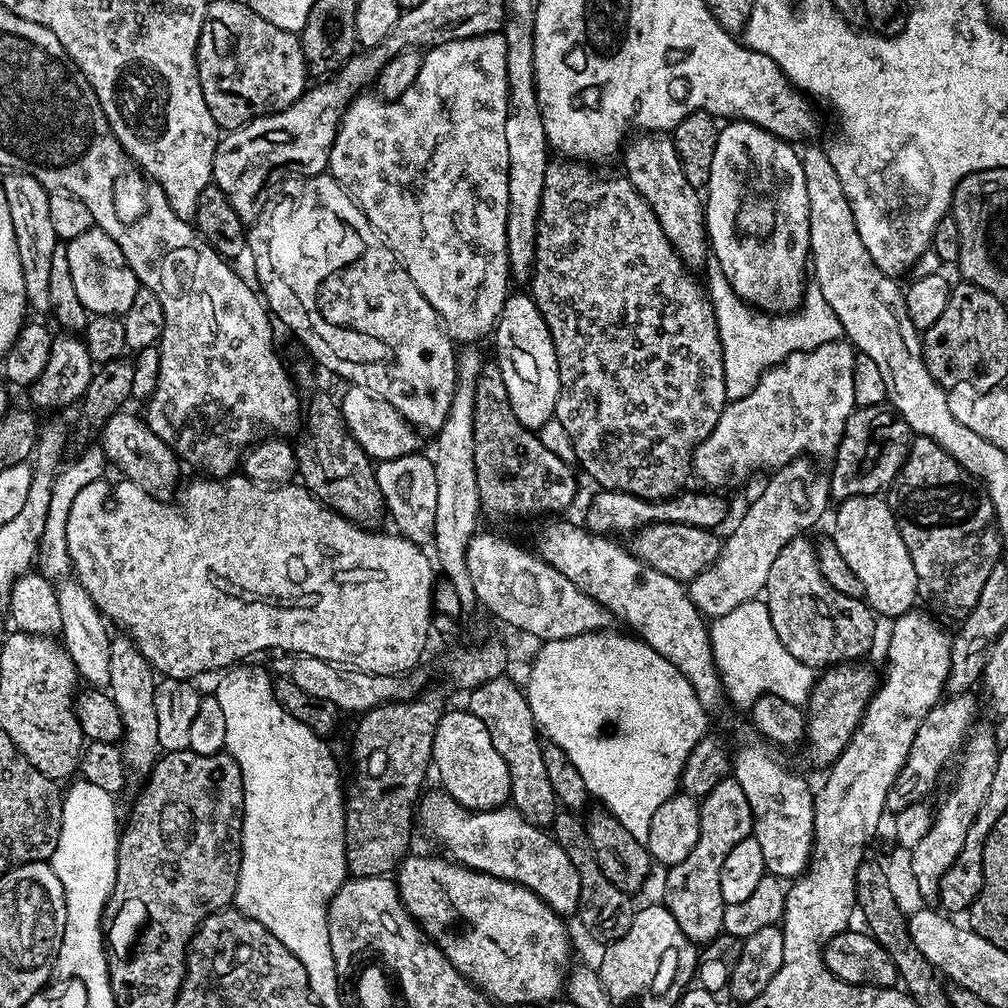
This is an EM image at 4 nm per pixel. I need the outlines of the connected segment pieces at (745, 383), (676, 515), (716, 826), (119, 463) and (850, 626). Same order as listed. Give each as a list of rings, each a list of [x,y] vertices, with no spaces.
[[[714,262],[709,263],[706,268],[708,272],[708,284],[706,280],[706,291],[708,299],[712,302],[714,310],[714,318],[718,326],[718,334],[722,342],[722,362],[724,363],[724,373],[726,374],[726,394],[729,401],[741,400],[746,398],[754,390],[754,386],[760,380],[760,375],[766,369],[774,364],[779,364],[789,352],[797,351],[798,344],[792,339],[800,336],[804,332],[804,328],[820,328],[819,343],[834,342],[844,336],[844,327],[842,322],[838,322],[838,314],[834,314],[834,310],[830,310],[830,306],[826,302],[826,298],[822,298],[822,290],[815,286],[809,287],[802,297],[802,303],[791,314],[765,314],[763,311],[757,310],[753,305],[747,303],[736,293],[730,286],[730,282],[725,275],[722,274],[721,268]]]
[[[611,490],[597,491],[592,505],[588,508],[588,522],[586,528],[593,534],[614,534],[610,532],[630,532],[637,528],[647,527],[649,524],[689,524],[709,530],[719,529],[719,524],[728,516],[728,504],[720,494],[692,492],[688,500],[669,498],[667,500],[643,500],[632,496],[628,492],[614,492]]]
[[[725,777],[712,792],[703,797],[700,833],[698,842],[694,842],[694,850],[690,850],[683,862],[667,869],[662,903],[670,910],[670,914],[674,914],[674,922],[682,926],[682,934],[686,934],[686,938],[697,946],[709,944],[715,936],[721,935],[726,907],[720,881],[722,862],[726,862],[726,854],[730,854],[738,842],[753,835],[752,821],[750,802],[746,802],[742,786],[733,777]]]
[[[119,410],[113,413],[102,425],[102,431],[99,433],[99,447],[104,450],[105,461],[112,464],[120,471],[119,475],[128,480],[131,484],[137,484],[142,490],[146,490],[152,496],[157,498],[167,497],[167,492],[172,487],[177,487],[176,479],[180,476],[181,461],[166,442],[151,430],[139,415],[131,416],[127,410]]]
[[[807,535],[794,538],[779,551],[770,569],[766,603],[770,622],[774,622],[774,634],[778,634],[782,646],[798,662],[814,670],[859,661],[872,648],[877,617],[863,599],[847,597],[826,582],[819,569],[816,544],[808,539]]]

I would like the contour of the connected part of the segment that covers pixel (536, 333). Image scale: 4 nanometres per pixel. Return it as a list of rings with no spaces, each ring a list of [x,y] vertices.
[[[509,295],[504,302],[504,313],[496,322],[495,336],[494,363],[500,369],[502,382],[506,382],[510,406],[523,428],[539,430],[555,417],[560,393],[560,371],[552,335],[531,295]]]

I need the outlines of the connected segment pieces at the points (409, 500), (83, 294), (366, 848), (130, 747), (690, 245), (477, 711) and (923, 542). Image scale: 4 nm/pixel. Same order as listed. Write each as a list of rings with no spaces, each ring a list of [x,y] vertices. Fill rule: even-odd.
[[[415,454],[406,457],[390,458],[379,461],[375,465],[376,481],[380,487],[380,493],[384,499],[384,506],[387,515],[392,515],[392,520],[396,523],[395,531],[399,535],[405,536],[410,542],[421,546],[427,545],[436,534],[436,511],[438,510],[438,478],[434,478],[434,463],[428,460],[423,454]]]
[[[95,226],[86,230],[86,234],[78,234],[78,238],[67,241],[64,261],[68,263],[68,276],[72,279],[74,294],[78,294],[78,302],[82,302],[92,316],[123,317],[142,287],[134,270],[130,270],[118,242]]]
[[[425,690],[414,700],[397,700],[391,704],[379,704],[377,708],[371,708],[368,712],[359,717],[356,724],[356,733],[352,736],[352,768],[356,771],[356,781],[346,788],[346,858],[348,859],[348,871],[353,877],[358,876],[387,876],[397,871],[398,865],[404,857],[409,855],[412,844],[412,824],[414,828],[414,809],[422,795],[422,789],[425,787],[424,779],[428,776],[428,770],[433,767],[432,743],[434,742],[435,730],[444,715],[446,705],[444,705],[444,696],[440,692],[431,692]]]
[[[117,635],[112,641],[110,654],[110,682],[107,691],[118,706],[124,723],[122,755],[129,765],[151,769],[158,759],[158,714],[154,706],[158,680],[148,660],[141,654],[127,635]],[[153,676],[153,677],[152,677]]]
[[[640,134],[637,140],[631,140],[627,141],[622,152],[623,175],[627,176],[634,190],[642,194],[650,210],[654,210],[654,218],[658,218],[662,234],[666,234],[670,246],[674,246],[684,267],[689,270],[703,269],[710,260],[708,227],[704,224],[705,201],[698,189],[686,182],[686,174],[682,174],[682,162],[678,162],[678,150],[671,135]]]
[[[502,675],[485,684],[479,684],[467,693],[467,711],[472,712],[490,732],[494,747],[505,759],[510,772],[511,807],[519,810],[522,818],[536,828],[547,829],[554,822],[558,801],[550,777],[546,775],[546,762],[542,762],[542,736],[534,714],[528,705],[525,689]]]
[[[916,436],[908,447],[908,456],[904,459],[900,472],[896,475],[892,494],[892,512],[896,516],[902,542],[906,542],[906,550],[914,562],[919,599],[925,600],[933,608],[933,613],[941,612],[944,616],[957,618],[967,616],[970,610],[974,610],[978,594],[982,594],[982,586],[986,586],[986,578],[990,578],[994,566],[1001,559],[1000,530],[996,527],[996,511],[990,502],[988,491],[975,476],[971,476],[962,465],[954,462],[954,458],[950,458],[950,454],[946,454],[946,450],[938,446],[938,442],[925,436]]]

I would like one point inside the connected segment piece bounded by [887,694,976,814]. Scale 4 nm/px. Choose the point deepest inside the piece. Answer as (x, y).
(943, 731)

